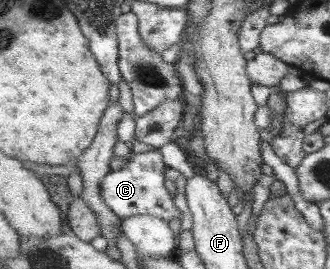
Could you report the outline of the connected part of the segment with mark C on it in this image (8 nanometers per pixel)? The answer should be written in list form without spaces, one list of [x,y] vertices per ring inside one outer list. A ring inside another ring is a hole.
[[[160,150],[133,153],[126,156],[126,166],[111,171],[101,183],[101,196],[108,207],[122,219],[138,214],[153,215],[168,220],[183,219],[183,212],[176,207],[175,201],[166,189],[164,170],[166,163]]]

